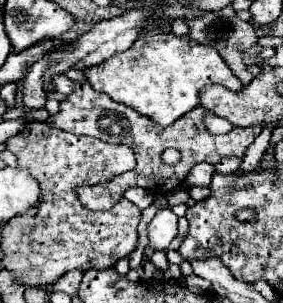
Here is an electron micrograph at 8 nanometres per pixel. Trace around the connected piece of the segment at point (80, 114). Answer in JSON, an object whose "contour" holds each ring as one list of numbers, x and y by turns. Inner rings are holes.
{"contour":[[81,81,81,83,73,83,73,93,61,101,59,115,49,117,49,123,53,123,53,127,57,127,57,129,65,129,75,135,89,135,89,137,95,137,95,139,101,139,107,143,123,143,133,149,133,153,137,157,137,165,133,171,117,175,111,181,105,181,101,185,79,187,77,195,79,195,79,201,83,203,83,207,101,211,101,209,111,209,111,205,115,205,123,197,125,189,129,189,129,187,143,187,143,189,151,191,155,197,163,197,163,195,171,193,173,189,177,189,185,181,189,169,201,161,217,165,223,157,243,159,247,147,255,141,255,137,263,129,261,125,249,125,249,127,233,127,225,135,213,135,205,127,207,113,209,111,203,105,197,105,195,111,189,111,187,115,183,115,181,121,175,121,169,127,161,127,161,125,155,125,155,121,137,113,135,109,131,109,123,103,115,103,111,97,93,91,89,81],[167,147,181,151,181,163,169,167,161,161,161,153]]}

